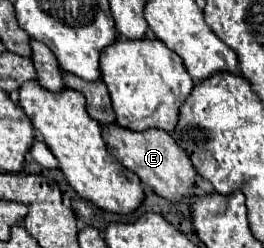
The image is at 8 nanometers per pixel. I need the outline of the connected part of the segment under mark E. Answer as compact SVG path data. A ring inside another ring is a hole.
M116 123L110 127L104 127L104 139L108 145L108 151L130 171L134 171L146 187L150 187L156 195L168 199L168 201L180 201L184 197L190 197L190 187L196 185L196 169L192 167L188 155L184 155L184 149L178 147L174 137L166 131L158 129L146 129L140 133L128 131L118 127Z

